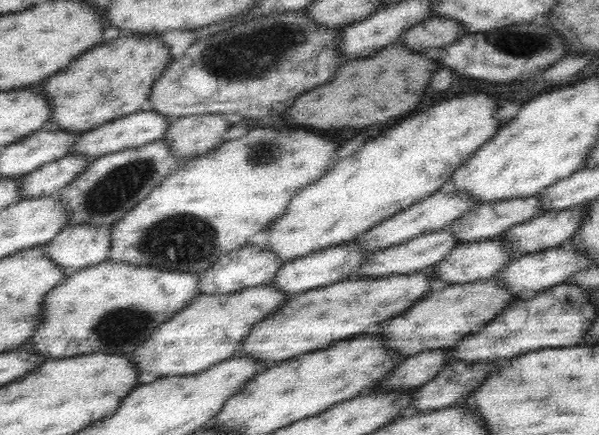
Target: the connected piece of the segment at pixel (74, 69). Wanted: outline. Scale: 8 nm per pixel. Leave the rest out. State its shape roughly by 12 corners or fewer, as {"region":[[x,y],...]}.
{"region":[[121,34],[36,86],[52,129],[141,112],[172,62],[155,35]]}

